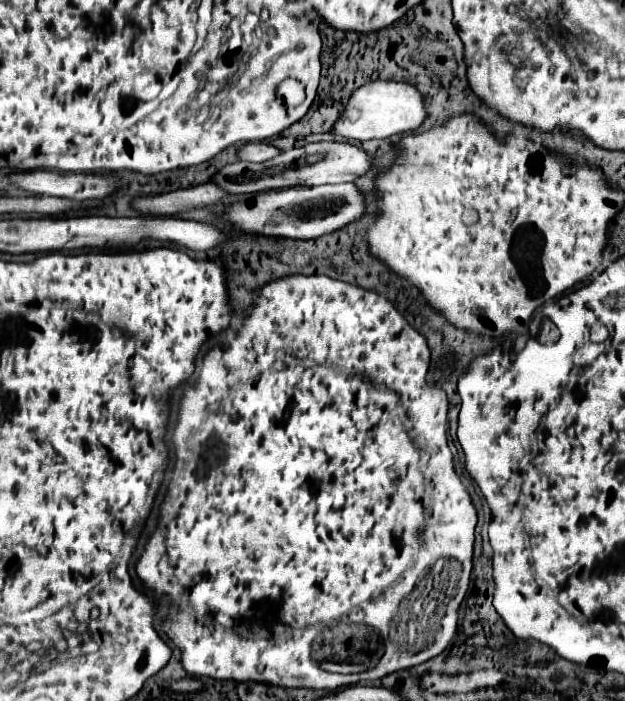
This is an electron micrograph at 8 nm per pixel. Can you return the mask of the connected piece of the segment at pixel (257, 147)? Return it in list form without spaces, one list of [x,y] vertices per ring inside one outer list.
[[[254,142],[254,144],[246,144],[240,150],[240,160],[248,160],[248,162],[266,162],[274,156],[282,154],[280,148],[272,146],[270,142]]]

